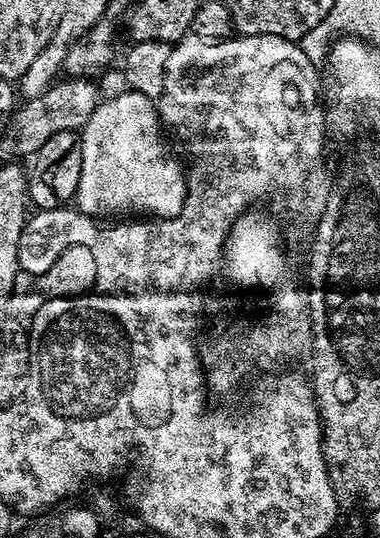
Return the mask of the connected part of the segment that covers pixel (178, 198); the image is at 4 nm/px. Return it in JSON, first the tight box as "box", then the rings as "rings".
{"box":[76,92,186,219],"rings":[[[125,92],[107,101],[99,100],[96,111],[80,130],[82,166],[76,208],[95,219],[126,219],[131,215],[177,217],[186,198],[183,162],[170,158],[155,102],[142,93]]]}

